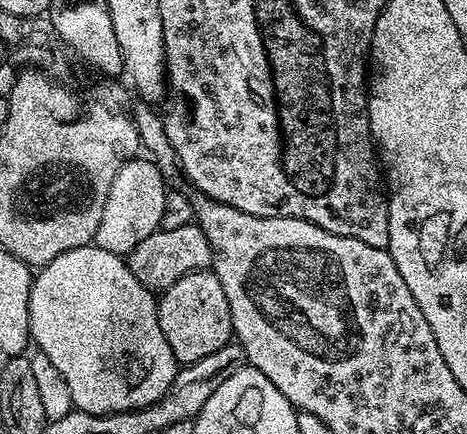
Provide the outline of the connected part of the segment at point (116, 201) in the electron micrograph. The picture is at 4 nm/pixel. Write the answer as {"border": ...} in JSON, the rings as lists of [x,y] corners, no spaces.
{"border":[[[137,157],[122,164],[118,169],[118,177],[114,177],[114,185],[110,185],[106,209],[102,209],[102,221],[98,221],[95,246],[127,257],[140,241],[146,241],[150,233],[160,230],[162,209],[166,209],[168,190],[166,180],[151,159]]]}

